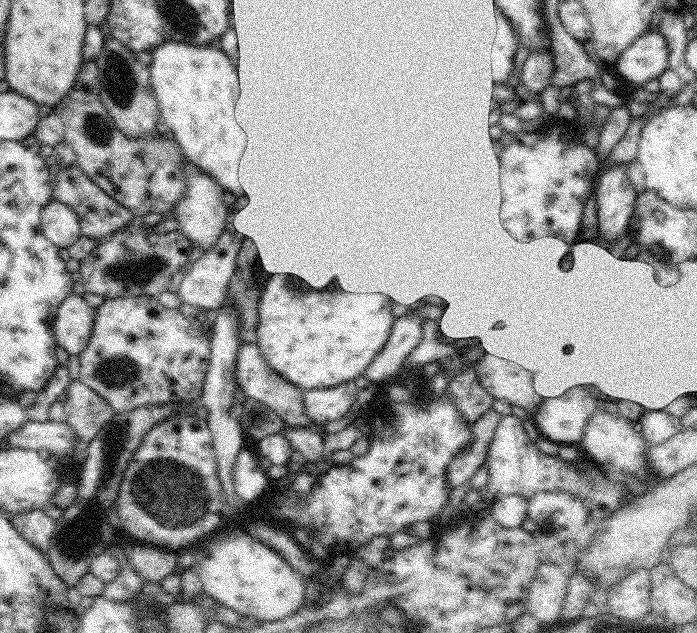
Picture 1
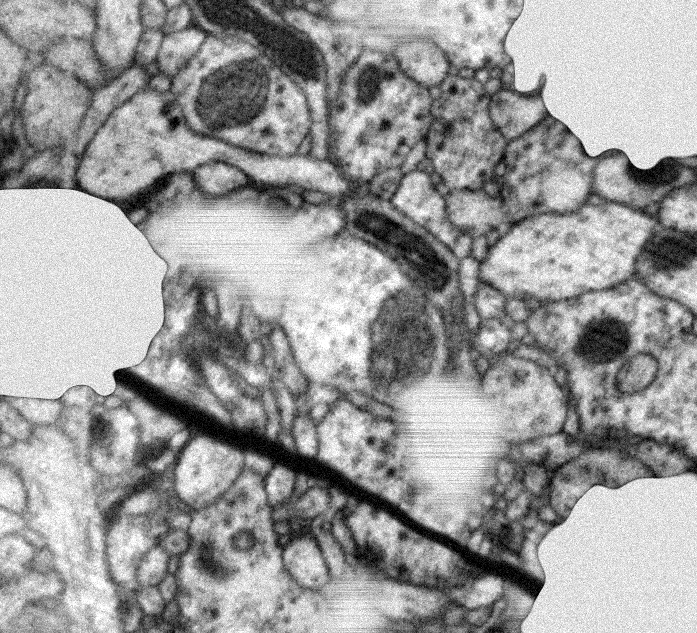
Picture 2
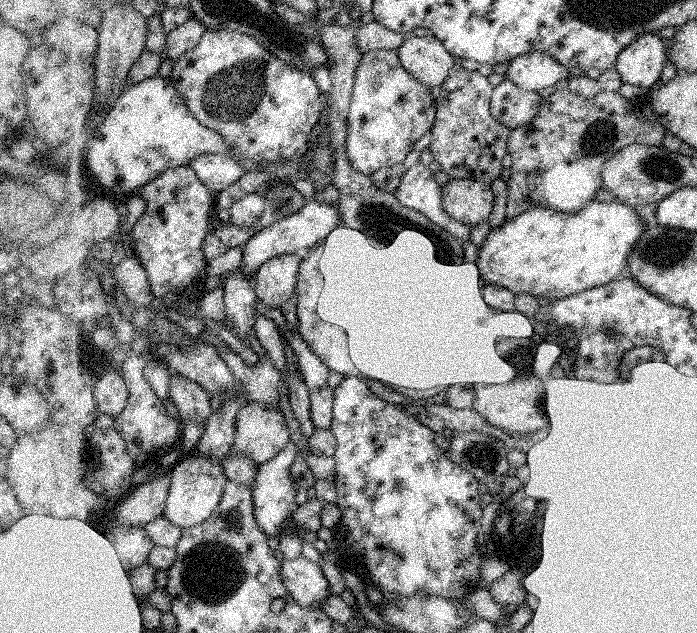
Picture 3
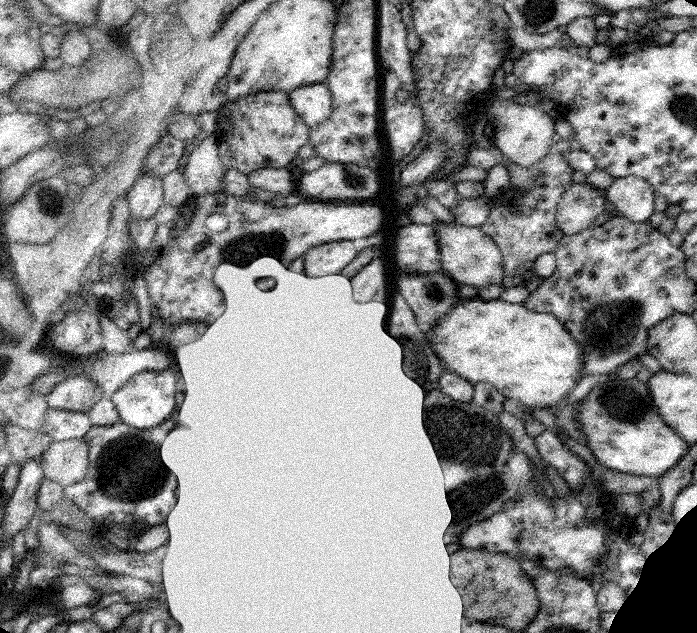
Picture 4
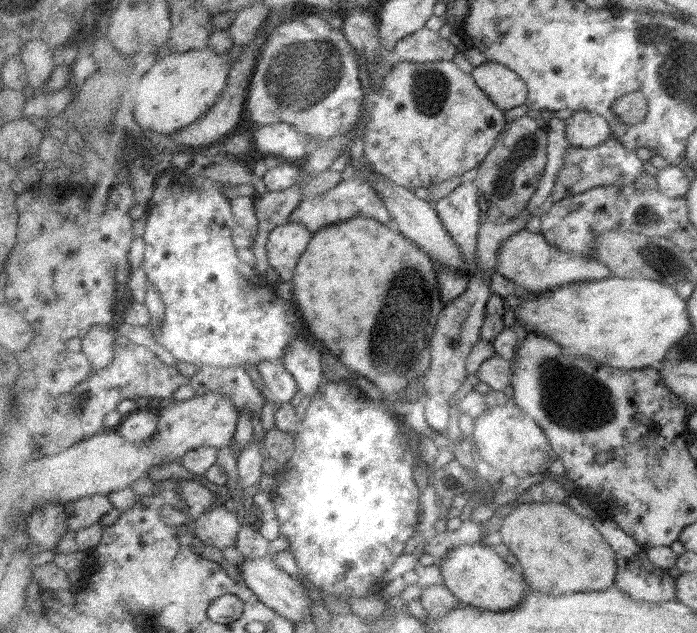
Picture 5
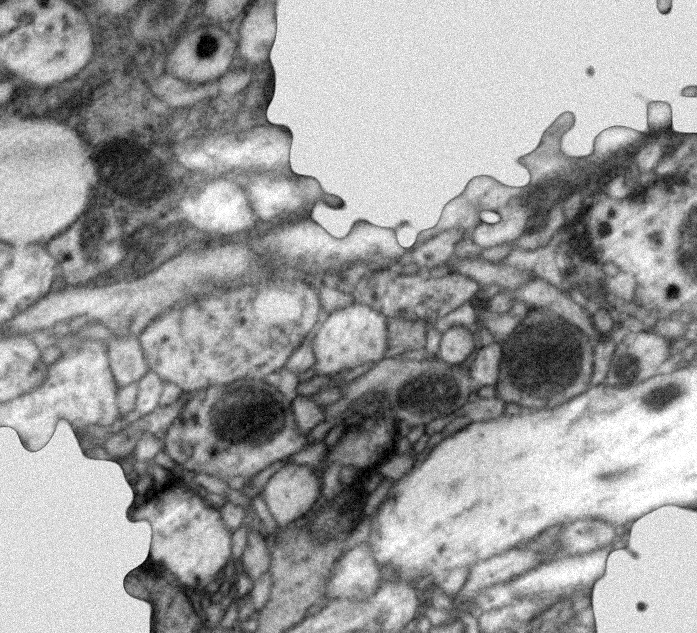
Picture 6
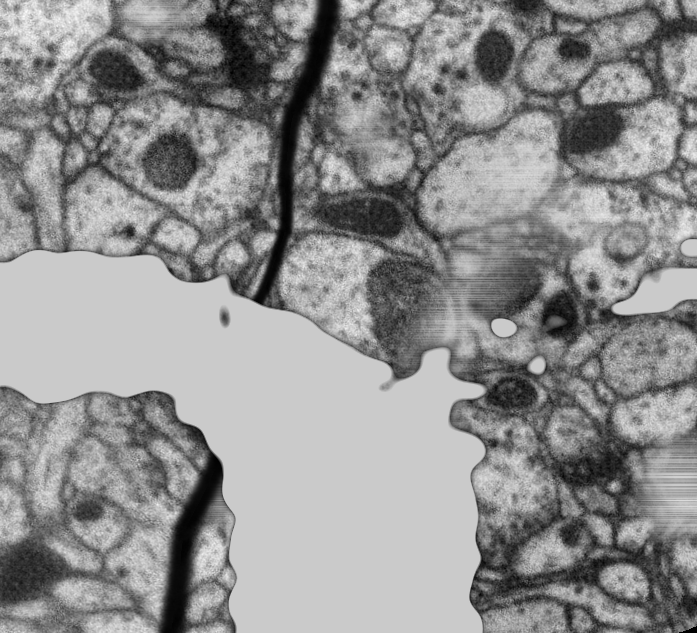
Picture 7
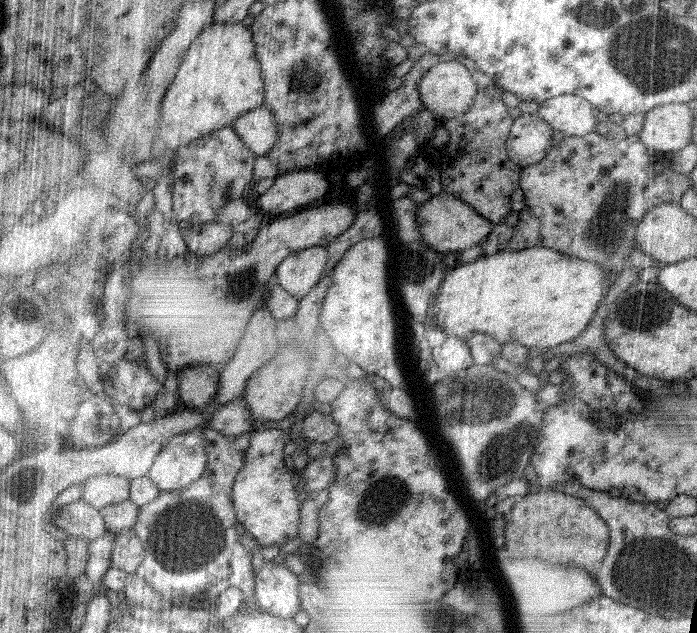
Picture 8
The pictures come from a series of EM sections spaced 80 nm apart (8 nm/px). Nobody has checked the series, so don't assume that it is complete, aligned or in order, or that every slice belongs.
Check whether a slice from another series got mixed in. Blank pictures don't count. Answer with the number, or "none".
6

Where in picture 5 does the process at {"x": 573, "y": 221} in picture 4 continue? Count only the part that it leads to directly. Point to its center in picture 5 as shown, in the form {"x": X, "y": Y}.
{"x": 609, "y": 164}

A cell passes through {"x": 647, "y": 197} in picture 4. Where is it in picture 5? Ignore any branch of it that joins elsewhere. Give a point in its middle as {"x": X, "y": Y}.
{"x": 586, "y": 130}

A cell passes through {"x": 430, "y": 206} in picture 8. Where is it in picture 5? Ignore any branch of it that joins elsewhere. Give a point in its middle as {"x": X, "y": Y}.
{"x": 527, "y": 260}

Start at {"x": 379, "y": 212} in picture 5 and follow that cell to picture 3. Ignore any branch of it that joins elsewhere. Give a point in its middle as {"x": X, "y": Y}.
{"x": 303, "y": 230}

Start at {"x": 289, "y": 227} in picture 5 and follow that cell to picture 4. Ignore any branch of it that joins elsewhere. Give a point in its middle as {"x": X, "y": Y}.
{"x": 325, "y": 263}

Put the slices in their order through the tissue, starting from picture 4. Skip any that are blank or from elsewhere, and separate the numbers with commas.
4, 8, 7, 3, 2, 1, 5

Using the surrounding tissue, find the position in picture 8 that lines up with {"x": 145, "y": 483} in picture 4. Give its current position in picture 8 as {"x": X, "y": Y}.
{"x": 208, "y": 542}

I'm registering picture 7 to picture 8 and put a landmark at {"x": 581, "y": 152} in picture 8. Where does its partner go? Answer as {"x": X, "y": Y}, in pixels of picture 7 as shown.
{"x": 437, "y": 34}

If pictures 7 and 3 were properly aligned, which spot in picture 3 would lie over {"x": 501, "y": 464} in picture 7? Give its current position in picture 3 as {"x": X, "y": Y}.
{"x": 439, "y": 518}

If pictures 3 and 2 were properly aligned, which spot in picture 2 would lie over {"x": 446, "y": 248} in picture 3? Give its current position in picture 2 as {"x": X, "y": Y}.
{"x": 441, "y": 256}

